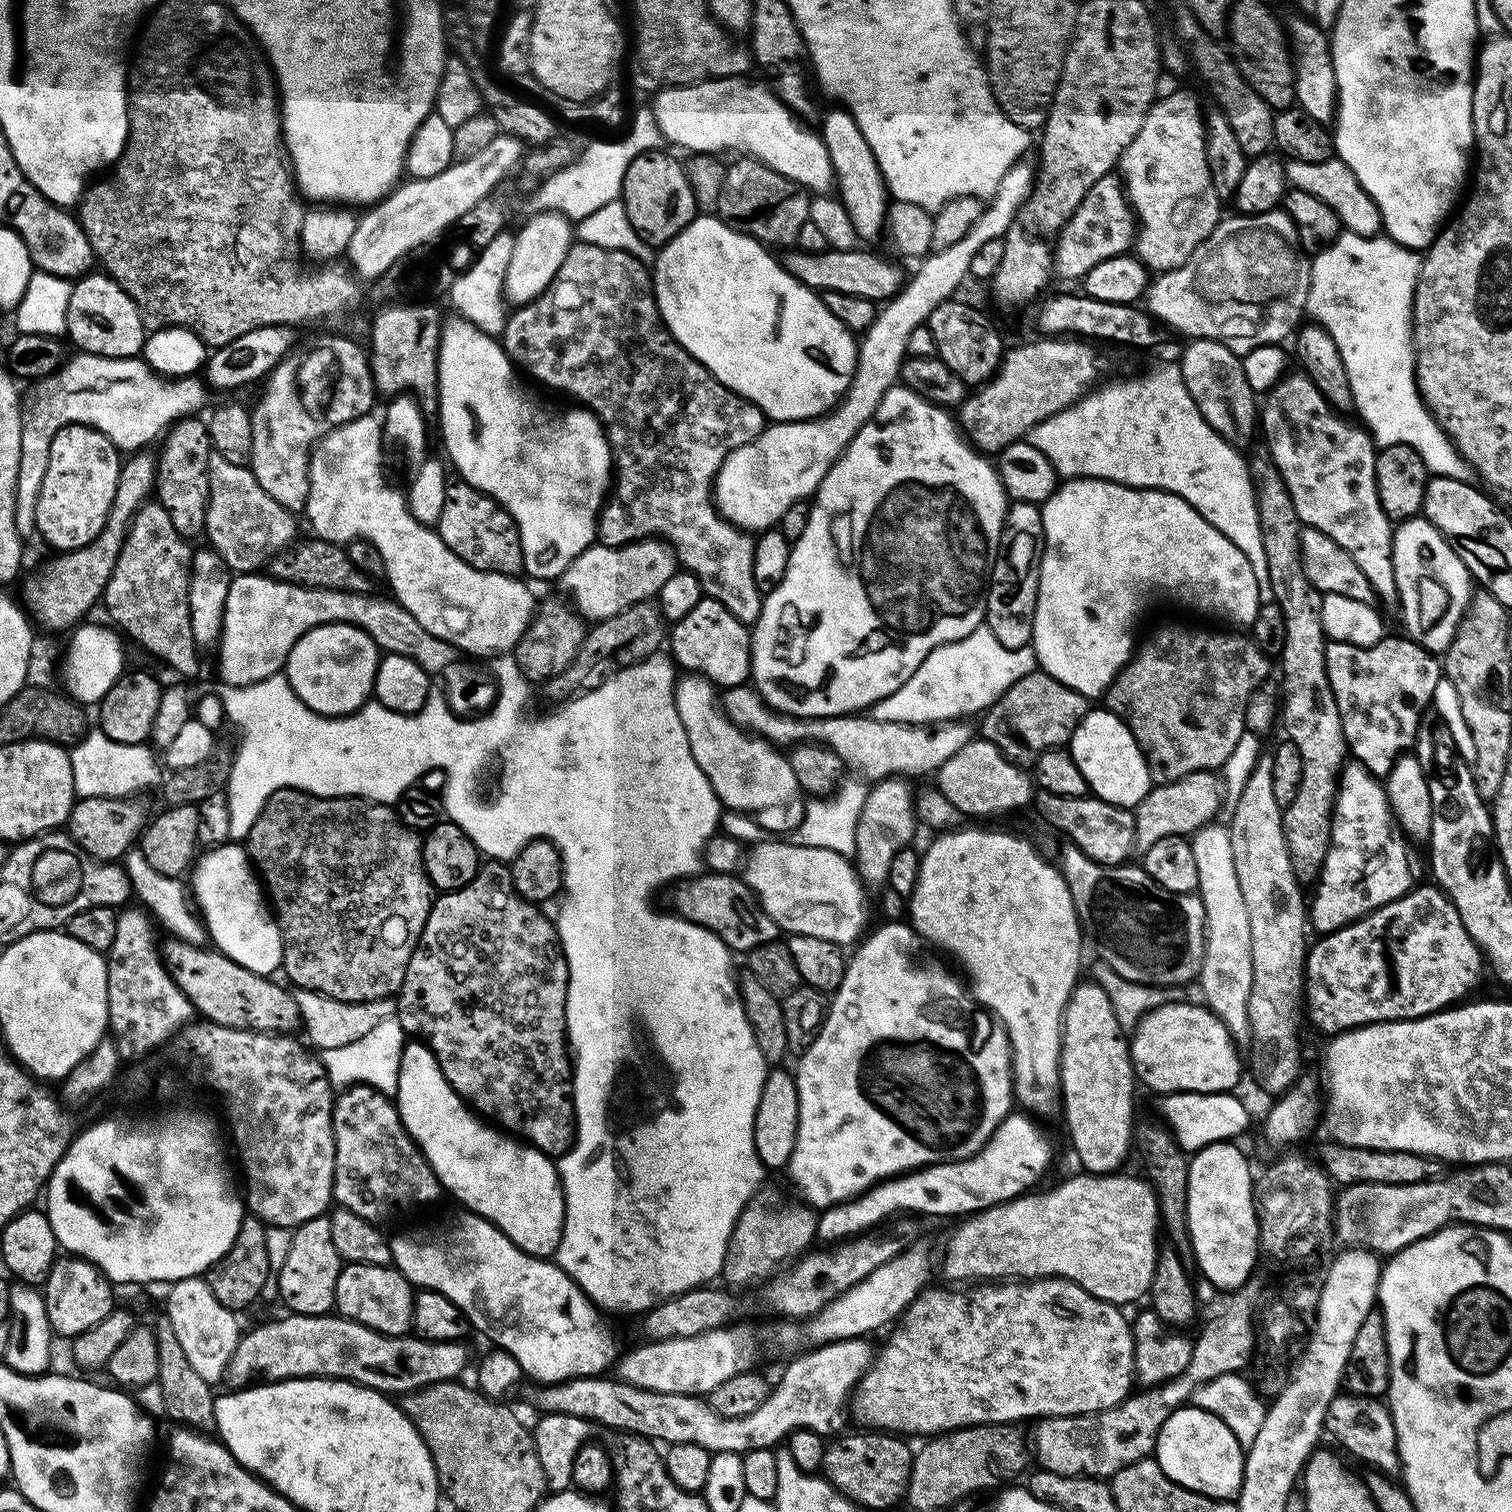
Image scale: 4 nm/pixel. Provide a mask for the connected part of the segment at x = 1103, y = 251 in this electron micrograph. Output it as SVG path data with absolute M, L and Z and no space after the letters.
M1109 174L1098 178L1094 186L1082 198L1078 210L1066 222L1066 226L1056 237L1054 245L1054 272L1057 277L1079 281L1084 278L1098 262L1106 262L1115 256L1125 255L1133 247L1136 239L1138 221L1131 204L1123 179L1119 175Z

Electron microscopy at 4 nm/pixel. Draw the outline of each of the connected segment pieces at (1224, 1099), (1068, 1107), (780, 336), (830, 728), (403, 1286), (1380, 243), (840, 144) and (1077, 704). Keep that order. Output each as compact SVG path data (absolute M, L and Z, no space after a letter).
M1169 1092L1160 1101L1163 1123L1185 1153L1195 1154L1211 1144L1235 1141L1248 1128L1248 1108L1227 1092Z
M1097 982L1077 983L1072 996L1064 1006L1062 1043L1060 1045L1060 1091L1064 1120L1068 1123L1068 1136L1078 1159L1084 1163L1088 1174L1112 1174L1128 1156L1128 1147L1133 1147L1132 1138L1132 1091L1138 1087L1138 1079L1131 1060L1129 1037L1119 1025L1114 1006Z
M700 214L692 223L669 240L667 244L659 249L654 261L654 291L656 294L656 305L660 311L660 319L670 330L670 334L683 346L691 356L718 382L726 385L731 392L738 393L746 398L751 404L758 405L763 410L765 417L772 422L787 422L789 420L813 420L815 416L823 416L825 412L835 409L839 399L848 391L848 385L852 383L852 376L856 372L856 354L858 351L858 340L848 327L830 310L826 310L823 299L813 289L808 288L802 282L798 282L784 269L783 263L771 256L769 249L752 236L744 232L737 232L731 224L725 224L723 220L712 214Z
M747 683L723 689L722 707L724 713L739 728L751 732L753 736L761 736L772 745L795 746L809 742L825 744L838 756L845 769L853 768L854 771L860 772L859 779L864 782L889 778L913 778L912 776L931 777L940 771L947 760L954 758L954 754L958 754L962 746L966 746L974 739L971 726L960 718L941 722L935 726L925 726L878 720L866 714L823 716L821 720L781 716L765 703L755 687Z
M345 1263L338 1274L338 1286L336 1287L335 1311L348 1320L358 1322L370 1330L380 1332L383 1336L406 1336L413 1331L412 1326L412 1297L413 1285L394 1266L383 1268L373 1264Z
M1345 231L1330 247L1313 257L1306 312L1315 323L1327 330L1330 338L1334 338L1334 346L1338 346L1338 354L1342 354L1342 362L1346 362L1346 374L1350 378L1350 390L1356 403L1355 411L1360 412L1359 419L1373 441L1380 446L1405 444L1418 450L1432 476L1471 481L1474 476L1472 468L1429 412L1416 383L1412 303L1421 262L1421 255L1415 249L1403 247L1386 236L1360 236Z
M843 107L833 112L825 111L822 116L822 135L826 142L826 150L830 154L835 185L839 188L838 198L846 206L850 214L850 222L854 222L854 230L861 241L876 240L886 228L886 217L890 205L890 193L884 182L884 175L874 158L874 150L870 150L870 142L866 142L866 134L854 122L854 118Z
M1037 670L1014 682L1014 686L1004 691L995 704L983 713L982 736L998 746L998 750L1009 760L1024 762L1027 756L1032 758L1051 748L1064 748L1088 711L1089 697L1070 690L1070 686Z

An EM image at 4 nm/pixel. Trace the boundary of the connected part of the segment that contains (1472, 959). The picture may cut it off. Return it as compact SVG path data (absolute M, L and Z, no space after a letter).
M1413 887L1412 891L1405 892L1403 896L1392 900L1389 904L1383 904L1380 908L1361 916L1359 920L1352 921L1344 928L1339 928L1336 932L1329 932L1316 945L1314 943L1307 949L1306 955L1306 996L1308 992L1308 1016L1312 1019L1312 1024L1320 1032L1327 1034L1339 1034L1349 1032L1351 1028L1361 1028L1367 1024L1381 1024L1391 1020L1417 1020L1423 1016L1429 1016L1435 1012L1443 1012L1445 1008L1459 1005L1461 1001L1476 988L1476 983L1480 980L1480 975L1486 970L1486 960L1481 949L1472 940L1466 927L1462 924L1459 912L1452 904L1452 901L1444 894L1439 887L1432 888Z

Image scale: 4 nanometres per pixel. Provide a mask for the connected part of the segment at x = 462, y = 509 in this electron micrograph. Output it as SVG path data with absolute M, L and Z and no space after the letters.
M453 479L445 486L445 504L440 520L434 525L442 542L470 566L483 572L519 577L524 572L524 555L520 535L512 516L485 492L480 492L465 480Z

